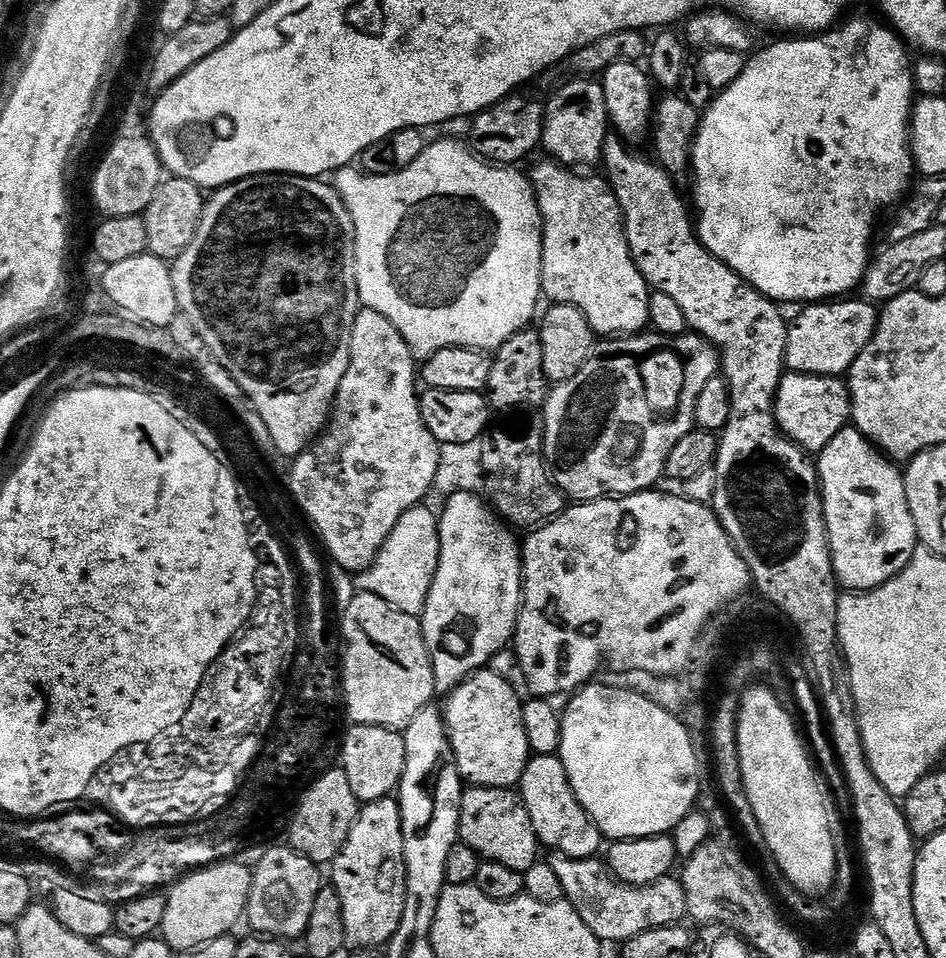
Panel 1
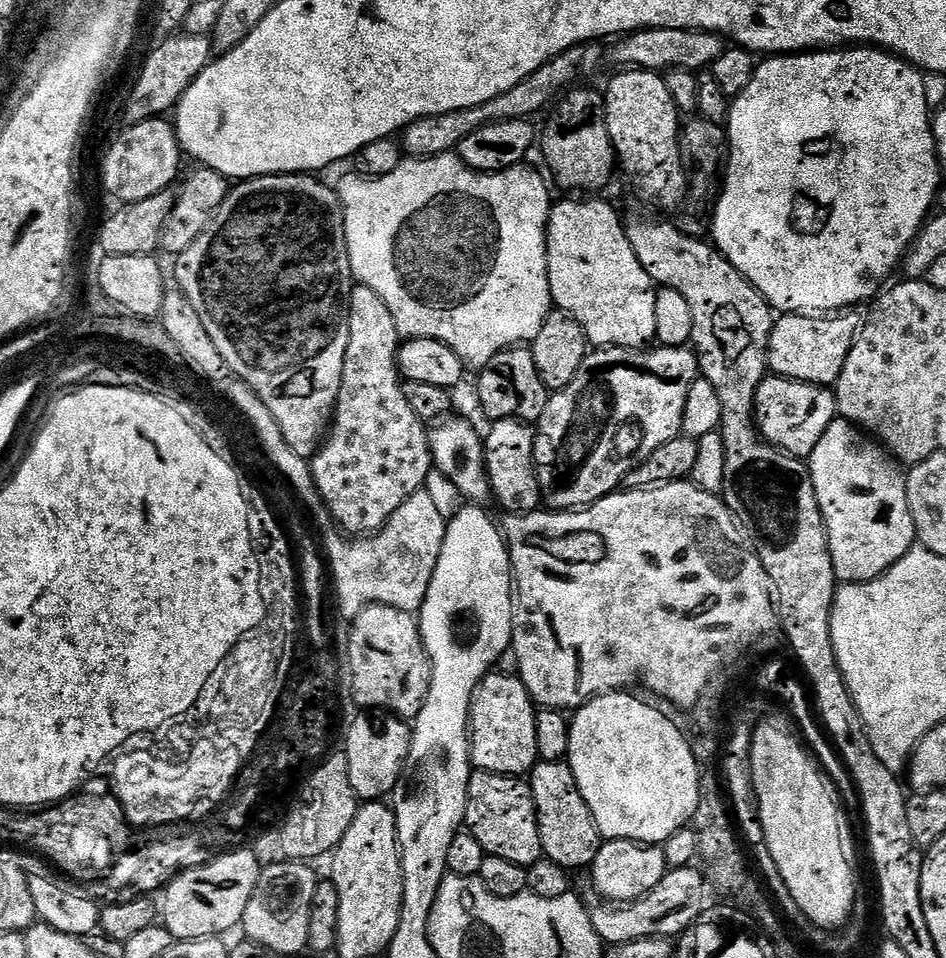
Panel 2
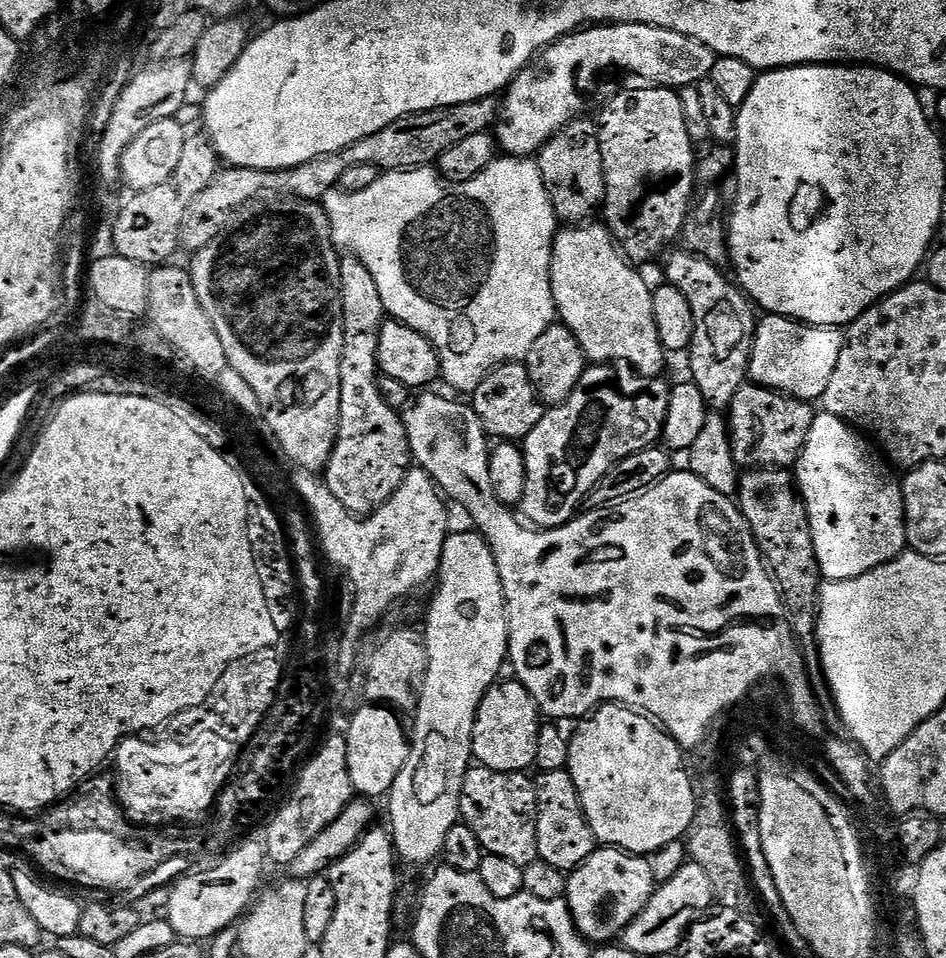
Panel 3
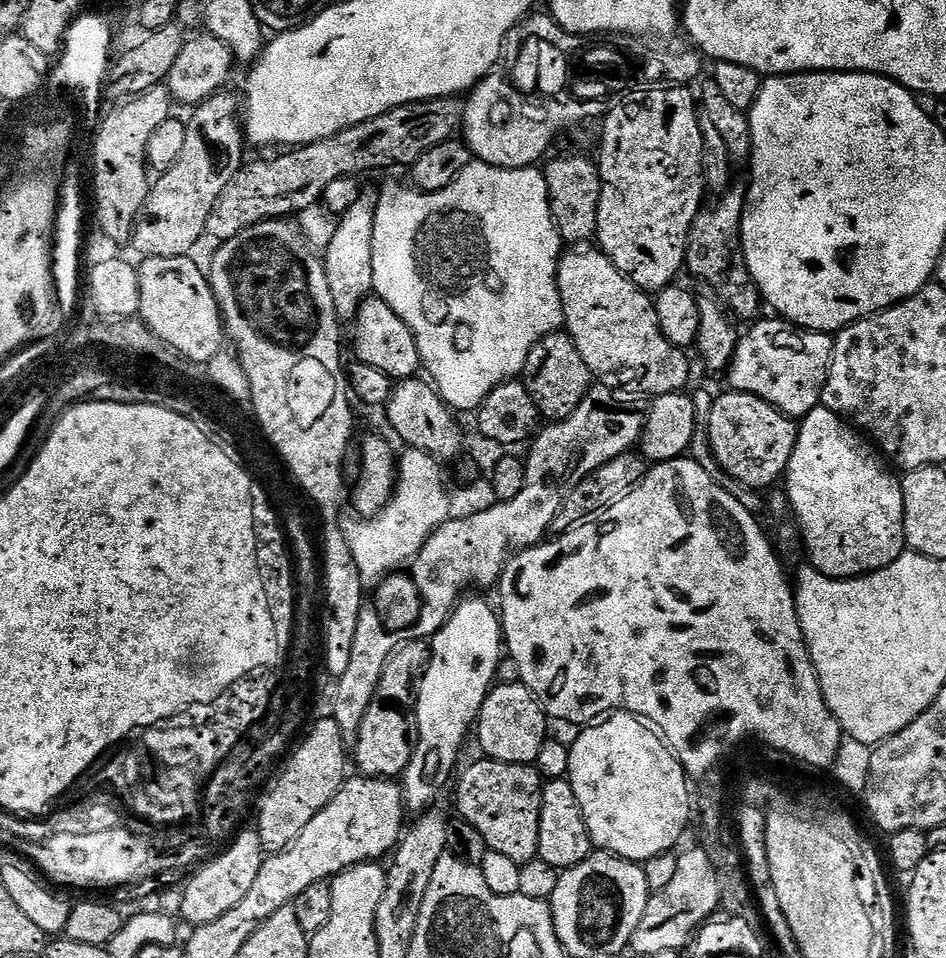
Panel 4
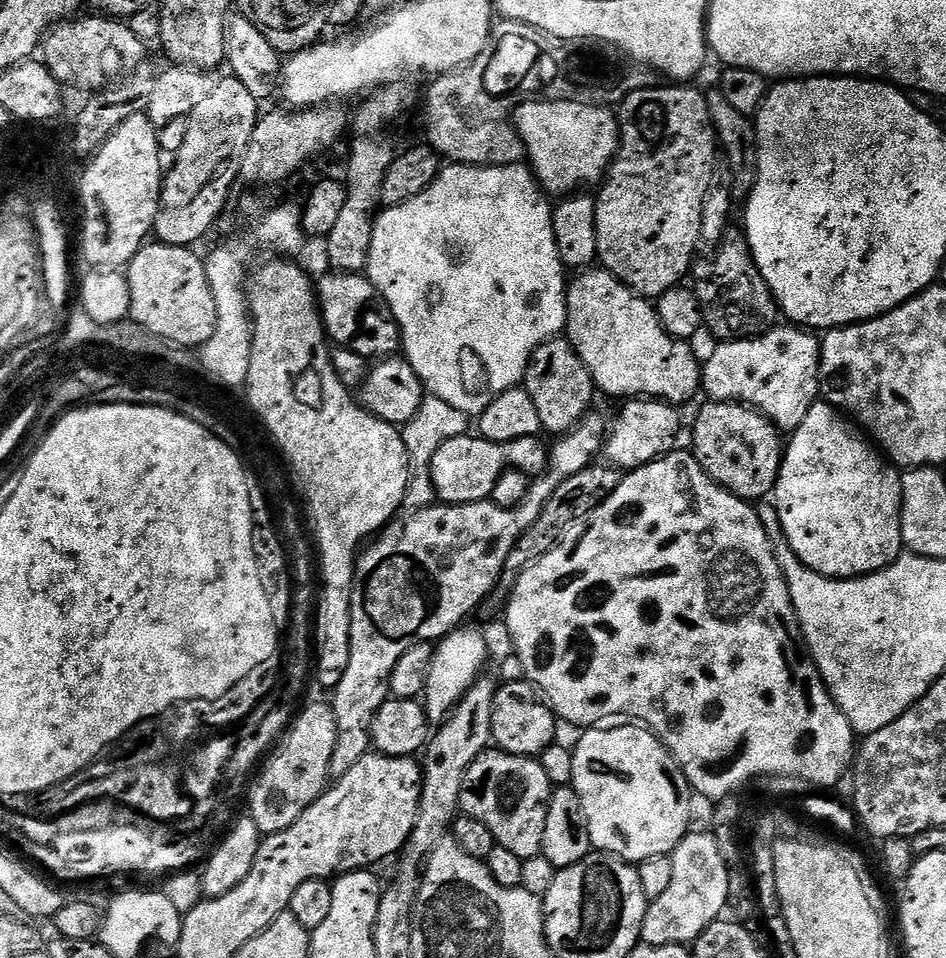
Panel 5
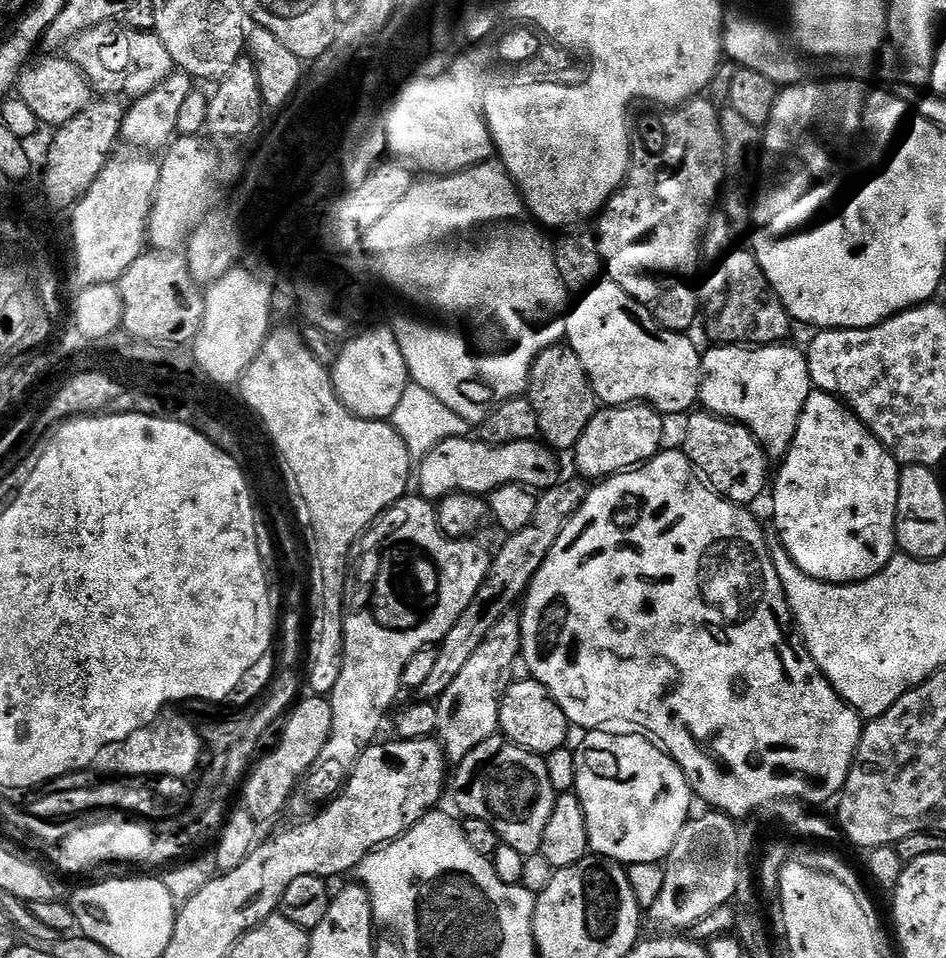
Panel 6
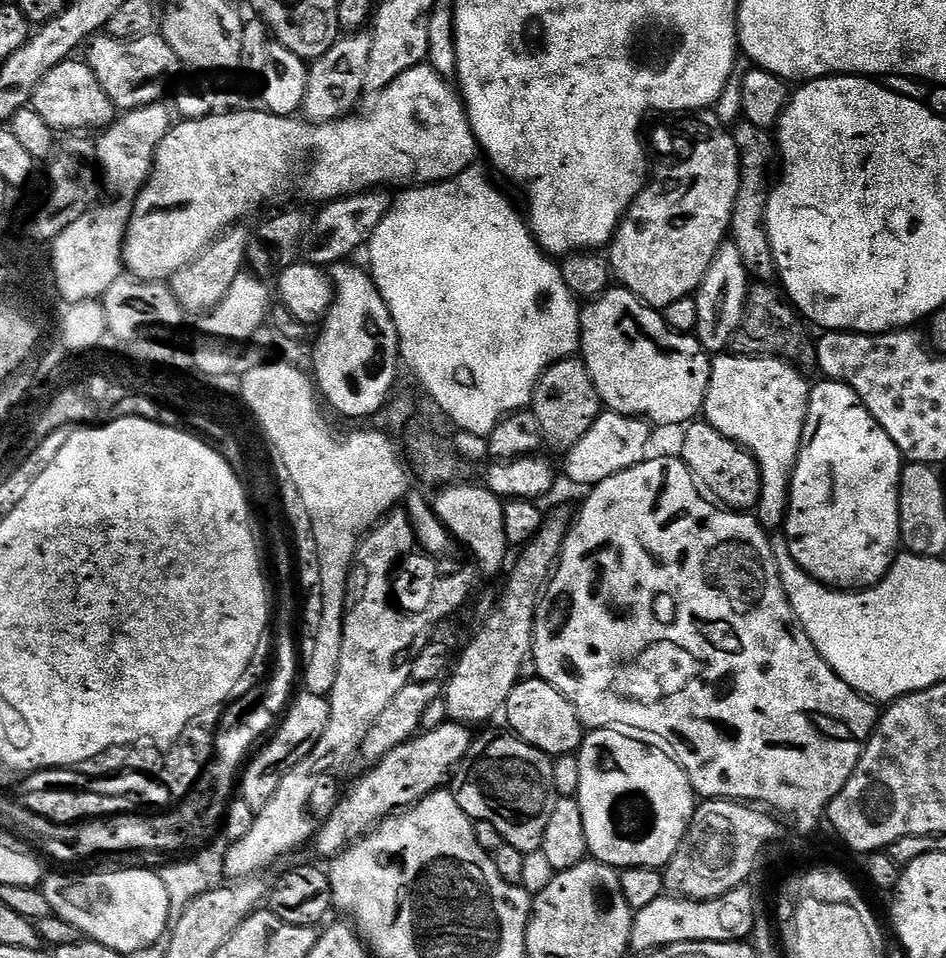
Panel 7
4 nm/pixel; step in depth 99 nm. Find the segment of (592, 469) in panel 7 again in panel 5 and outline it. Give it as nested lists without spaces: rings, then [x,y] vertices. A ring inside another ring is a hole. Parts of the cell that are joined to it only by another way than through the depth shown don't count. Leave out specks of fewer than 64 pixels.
[[[632,398],[620,412],[616,424],[611,425],[604,441],[603,455],[613,468],[635,470],[668,455],[677,447],[676,439],[680,436],[680,416],[673,405],[655,398]]]

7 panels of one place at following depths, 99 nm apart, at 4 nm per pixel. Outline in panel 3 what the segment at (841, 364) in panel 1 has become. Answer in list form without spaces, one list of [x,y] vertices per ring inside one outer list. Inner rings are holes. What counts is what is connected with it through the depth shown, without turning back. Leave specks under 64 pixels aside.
[[[761,315],[748,363],[751,383],[783,392],[795,400],[823,401],[834,366],[838,366],[838,354],[842,354],[844,334],[844,328],[802,324],[789,316]]]

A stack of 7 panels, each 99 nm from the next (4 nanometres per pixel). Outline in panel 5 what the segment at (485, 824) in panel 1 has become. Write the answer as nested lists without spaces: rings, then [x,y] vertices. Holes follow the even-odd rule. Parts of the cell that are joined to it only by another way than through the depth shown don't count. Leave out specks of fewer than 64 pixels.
[[[489,750],[472,763],[470,770],[466,770],[459,811],[470,818],[478,818],[478,822],[485,824],[490,834],[494,834],[499,847],[518,854],[518,858],[525,861],[542,853],[542,834],[546,834],[546,810],[553,791],[554,785],[550,778],[546,778],[546,770],[542,770],[539,759]]]

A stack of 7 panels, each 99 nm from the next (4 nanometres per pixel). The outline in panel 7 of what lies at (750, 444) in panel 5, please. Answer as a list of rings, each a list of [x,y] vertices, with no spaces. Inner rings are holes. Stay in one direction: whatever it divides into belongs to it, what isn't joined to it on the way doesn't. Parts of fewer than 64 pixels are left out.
[[[703,418],[689,423],[683,432],[684,441],[680,444],[678,456],[690,470],[693,482],[707,493],[715,503],[729,510],[755,509],[760,502],[760,467],[756,459],[741,444],[735,444],[733,440],[726,438],[726,434],[718,434],[718,430],[714,430],[714,426],[710,426]]]

